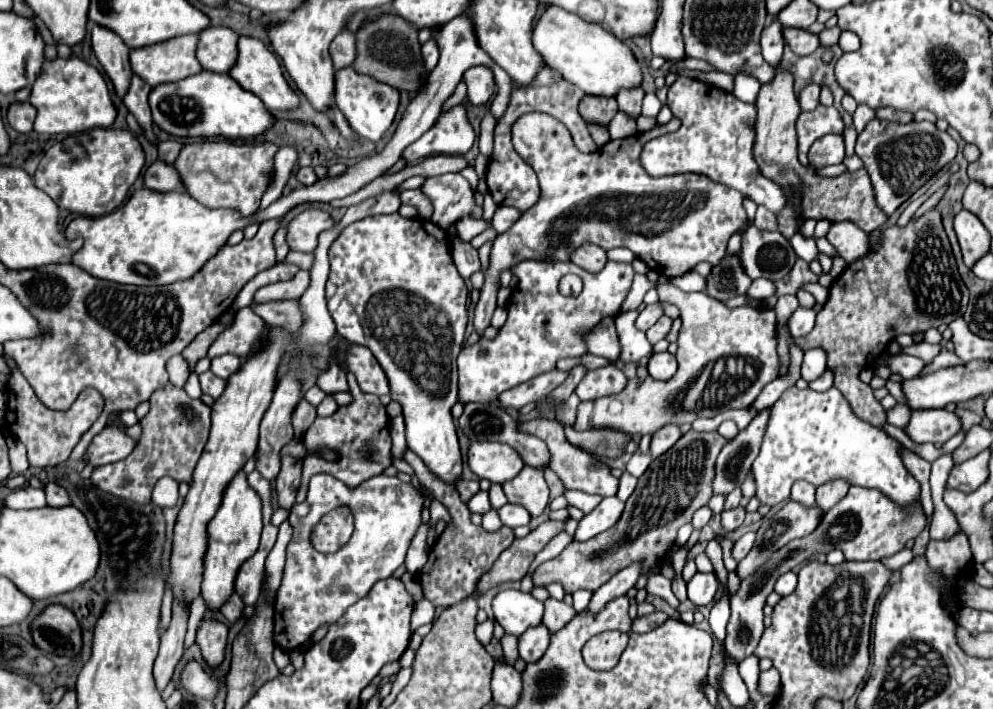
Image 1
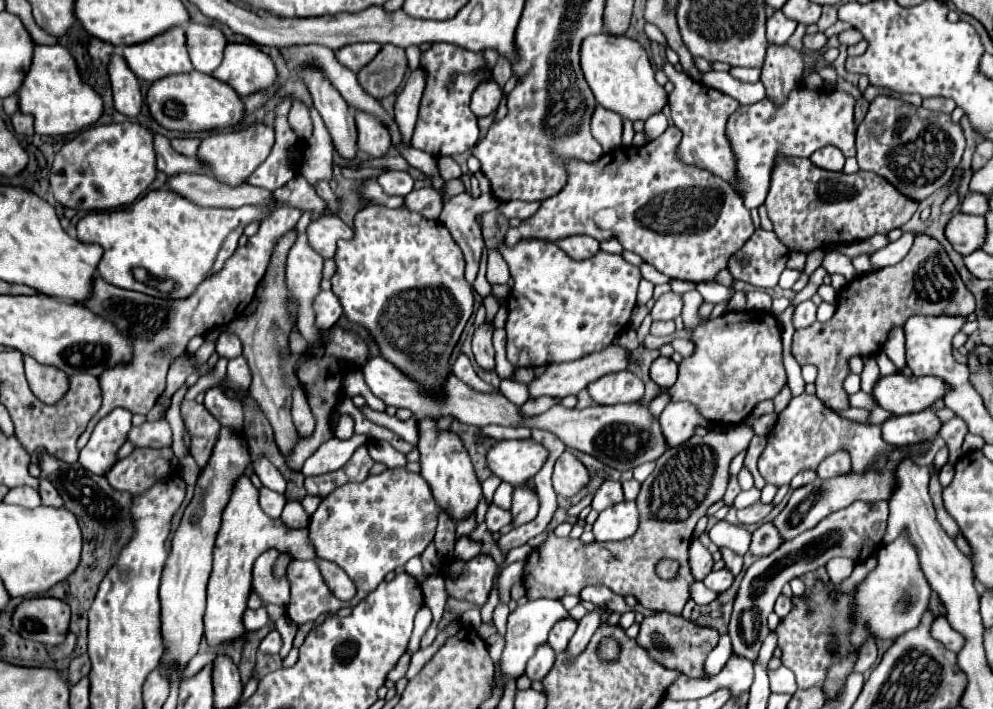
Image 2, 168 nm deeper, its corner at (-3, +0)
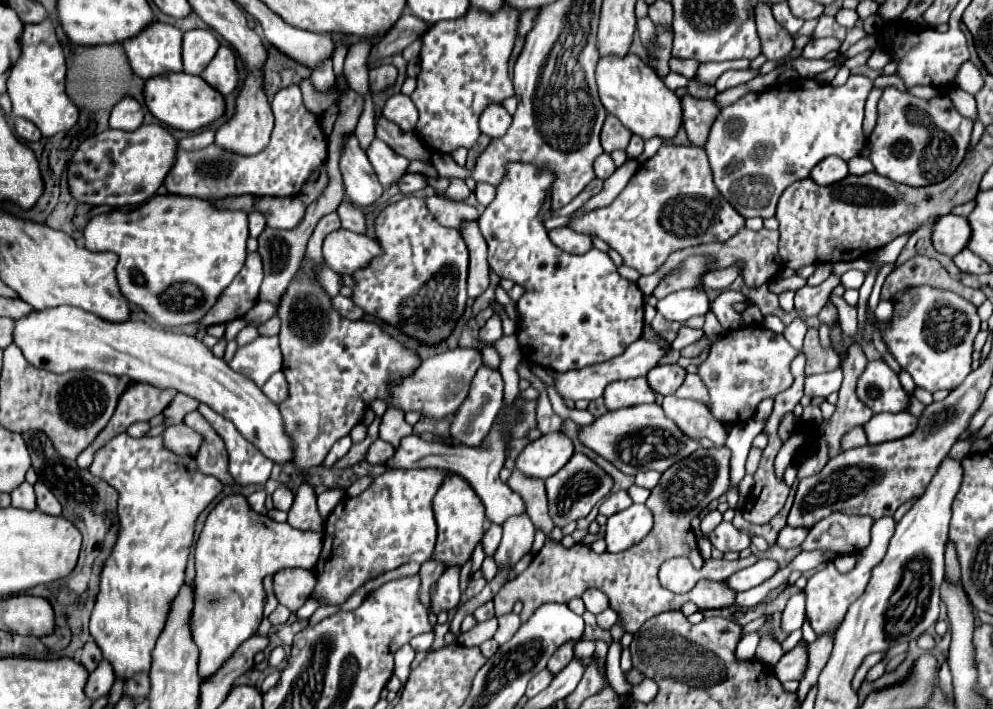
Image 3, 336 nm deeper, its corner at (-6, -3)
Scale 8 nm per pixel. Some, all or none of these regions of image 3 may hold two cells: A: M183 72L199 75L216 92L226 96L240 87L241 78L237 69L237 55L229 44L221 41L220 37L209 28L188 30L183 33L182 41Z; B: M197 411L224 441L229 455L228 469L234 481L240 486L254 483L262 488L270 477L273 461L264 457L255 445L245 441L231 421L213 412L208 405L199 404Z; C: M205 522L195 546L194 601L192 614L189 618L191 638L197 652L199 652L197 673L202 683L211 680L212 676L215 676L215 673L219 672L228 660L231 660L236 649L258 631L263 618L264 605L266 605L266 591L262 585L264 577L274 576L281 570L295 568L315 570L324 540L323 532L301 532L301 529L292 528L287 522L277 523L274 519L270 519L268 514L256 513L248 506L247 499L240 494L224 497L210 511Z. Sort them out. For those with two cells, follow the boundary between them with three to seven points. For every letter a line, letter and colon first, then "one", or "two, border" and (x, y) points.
A: two, border (222, 42), (211, 59), (199, 76)
B: one
C: one

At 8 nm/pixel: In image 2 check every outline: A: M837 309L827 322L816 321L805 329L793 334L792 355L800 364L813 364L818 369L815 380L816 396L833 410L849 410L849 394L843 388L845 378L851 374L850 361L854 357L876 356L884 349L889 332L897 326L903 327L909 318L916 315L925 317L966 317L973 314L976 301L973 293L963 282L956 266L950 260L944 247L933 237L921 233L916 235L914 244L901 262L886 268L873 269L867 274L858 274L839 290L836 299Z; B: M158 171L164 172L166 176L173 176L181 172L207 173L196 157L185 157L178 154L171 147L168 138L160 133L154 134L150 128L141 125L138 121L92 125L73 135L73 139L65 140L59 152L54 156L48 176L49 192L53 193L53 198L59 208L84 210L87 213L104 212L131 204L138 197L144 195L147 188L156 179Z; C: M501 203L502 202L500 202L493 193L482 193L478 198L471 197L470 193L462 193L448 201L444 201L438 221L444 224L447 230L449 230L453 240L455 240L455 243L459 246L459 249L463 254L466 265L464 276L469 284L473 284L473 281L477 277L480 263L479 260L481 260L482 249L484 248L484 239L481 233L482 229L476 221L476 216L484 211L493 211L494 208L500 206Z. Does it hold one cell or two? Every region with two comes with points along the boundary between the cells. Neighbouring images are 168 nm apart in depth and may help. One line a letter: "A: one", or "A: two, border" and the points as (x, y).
A: one
B: two, border (154, 134), (152, 148), (155, 154), (155, 166), (158, 170)
C: one

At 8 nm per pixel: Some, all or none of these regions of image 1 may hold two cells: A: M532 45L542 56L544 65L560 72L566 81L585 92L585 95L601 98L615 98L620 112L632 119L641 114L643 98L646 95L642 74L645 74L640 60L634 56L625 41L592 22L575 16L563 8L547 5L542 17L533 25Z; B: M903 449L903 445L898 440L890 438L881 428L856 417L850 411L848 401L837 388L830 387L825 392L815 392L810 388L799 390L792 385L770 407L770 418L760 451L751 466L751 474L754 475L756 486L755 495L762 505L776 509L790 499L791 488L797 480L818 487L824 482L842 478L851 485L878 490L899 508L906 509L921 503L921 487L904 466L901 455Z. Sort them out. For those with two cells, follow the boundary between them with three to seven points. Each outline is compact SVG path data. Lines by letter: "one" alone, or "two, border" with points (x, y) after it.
A: two, border (643, 87), (622, 88), (615, 97)
B: one

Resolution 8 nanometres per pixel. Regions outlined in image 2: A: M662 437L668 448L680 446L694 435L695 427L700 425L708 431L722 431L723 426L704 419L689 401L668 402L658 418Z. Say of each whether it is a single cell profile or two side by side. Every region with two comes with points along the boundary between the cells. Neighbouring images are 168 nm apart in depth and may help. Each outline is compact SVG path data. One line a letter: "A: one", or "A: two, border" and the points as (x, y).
A: one

